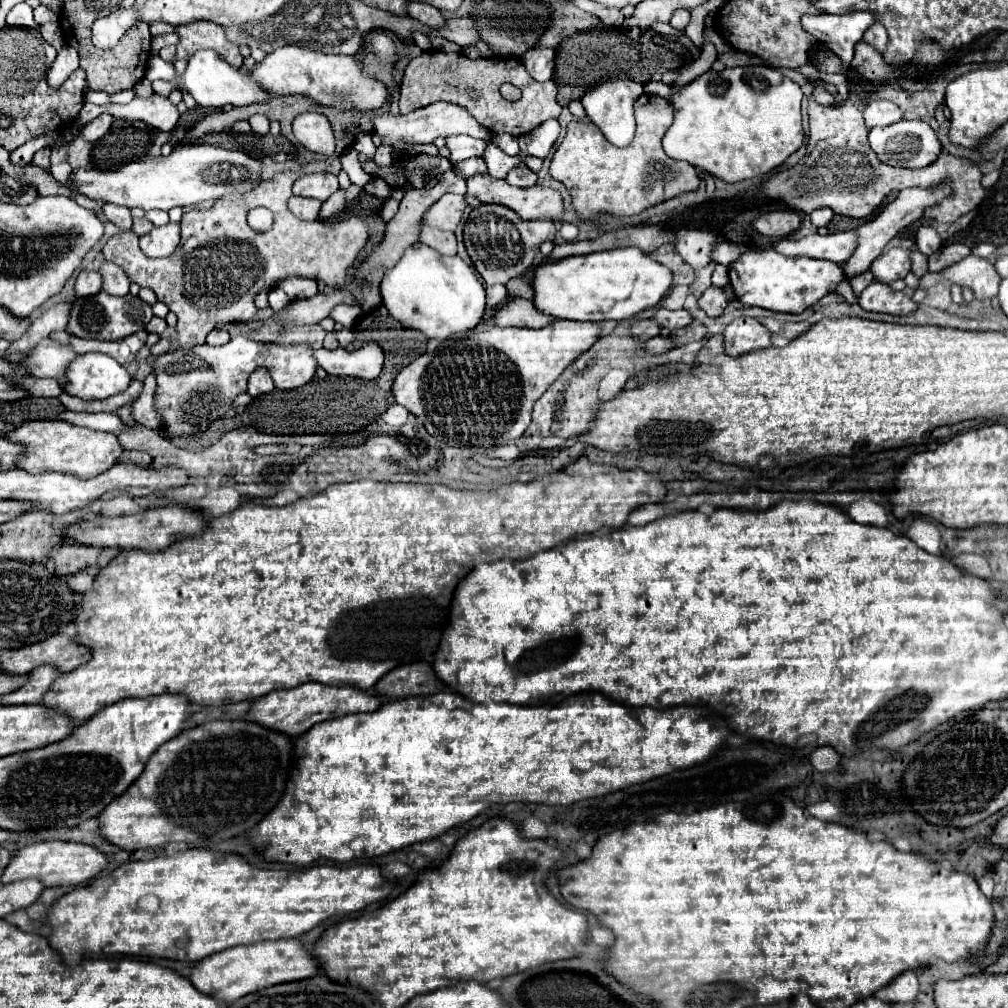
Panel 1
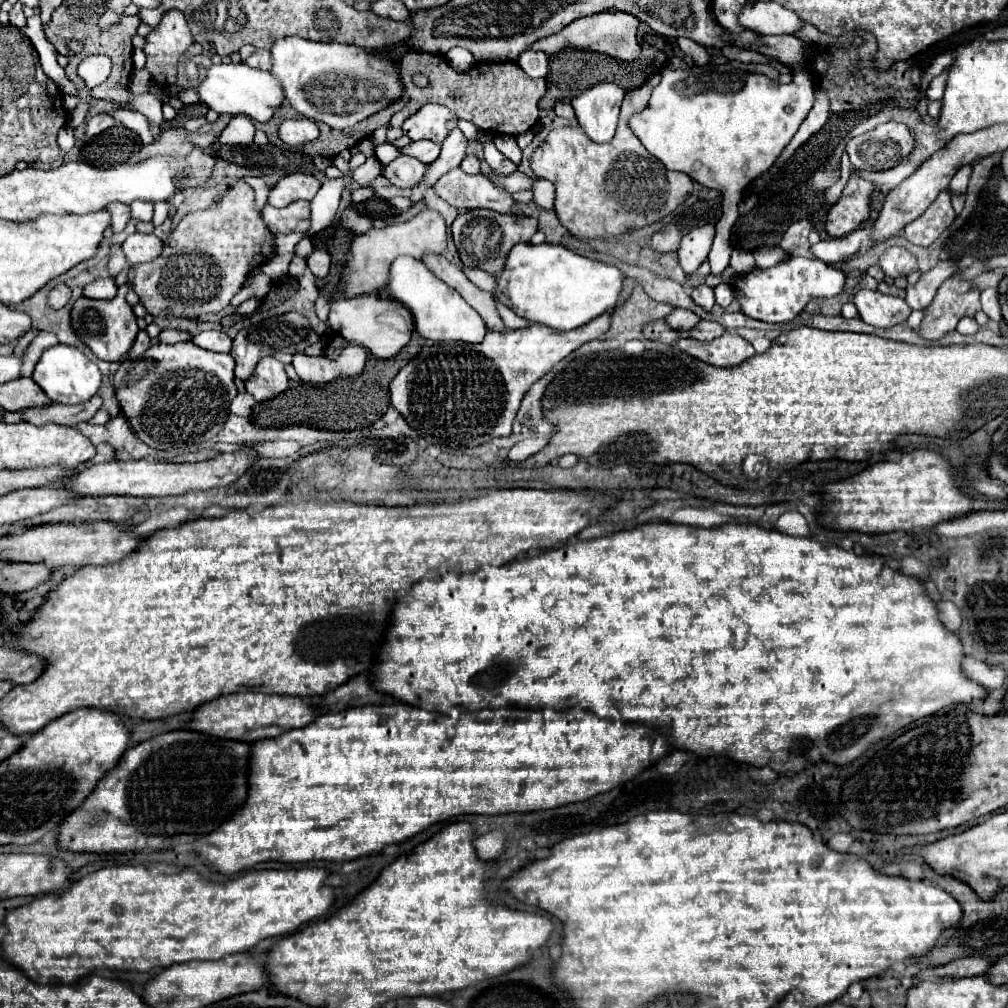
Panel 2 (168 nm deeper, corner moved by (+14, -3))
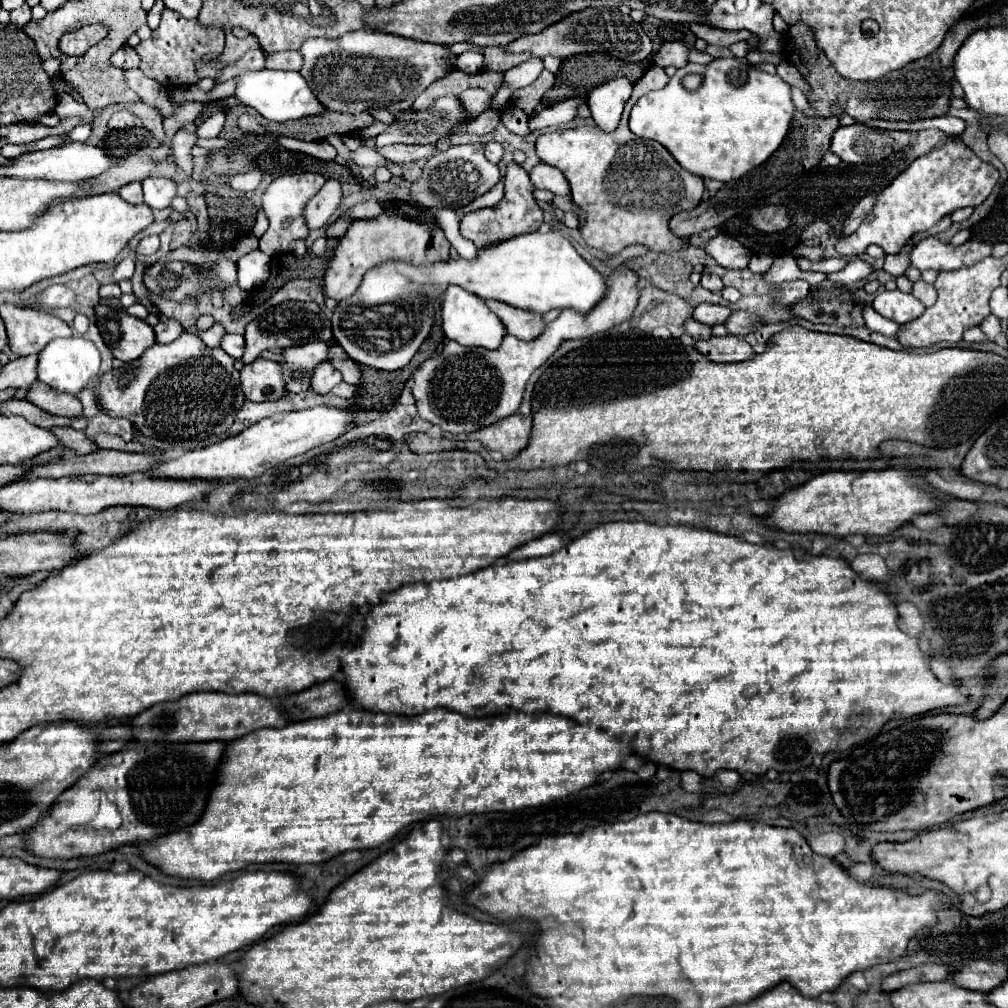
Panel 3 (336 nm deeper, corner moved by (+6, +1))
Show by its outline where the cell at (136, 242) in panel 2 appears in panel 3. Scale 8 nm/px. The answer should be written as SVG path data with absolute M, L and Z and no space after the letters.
M146 236L146 238L142 238L142 240L138 242L138 246L136 246L136 254L150 256L150 254L154 254L154 252L158 250L158 246L160 246L158 236Z

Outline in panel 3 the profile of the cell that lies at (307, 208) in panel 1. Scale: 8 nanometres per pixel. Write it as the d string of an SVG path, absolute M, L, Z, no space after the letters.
M328 180L324 184L324 188L308 202L306 210L304 210L304 218L310 230L322 228L328 218L334 214L334 210L340 206L342 200L342 188L338 180Z

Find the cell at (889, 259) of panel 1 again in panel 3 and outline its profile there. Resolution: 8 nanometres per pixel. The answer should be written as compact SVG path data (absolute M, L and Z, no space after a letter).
M926 238L914 246L910 262L918 270L960 270L992 256L992 244L982 240L968 240L962 246L952 246L938 238Z

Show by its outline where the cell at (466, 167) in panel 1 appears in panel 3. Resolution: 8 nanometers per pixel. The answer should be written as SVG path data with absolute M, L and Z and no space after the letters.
M488 142L486 148L484 148L484 154L488 156L488 160L492 164L498 164L502 160L502 156L504 156L504 146L500 142Z

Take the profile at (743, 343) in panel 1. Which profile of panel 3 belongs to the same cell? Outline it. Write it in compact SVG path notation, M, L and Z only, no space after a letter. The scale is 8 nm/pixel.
M714 336L712 340L698 340L696 350L704 354L710 362L728 364L728 362L744 362L754 356L752 346L740 336Z

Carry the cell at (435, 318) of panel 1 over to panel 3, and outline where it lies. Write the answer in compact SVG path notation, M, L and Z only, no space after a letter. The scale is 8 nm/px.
M450 286L444 294L444 302L442 302L442 328L444 334L450 340L456 340L462 346L468 348L488 348L488 350L496 350L502 342L502 338L506 336L506 328L502 324L502 320L486 306L484 300L480 300L478 296L462 290L460 286Z

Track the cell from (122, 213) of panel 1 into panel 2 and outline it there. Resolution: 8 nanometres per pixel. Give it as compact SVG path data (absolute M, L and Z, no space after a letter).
M108 204L104 210L112 218L112 222L110 222L112 230L114 232L122 232L124 226L128 224L128 220L130 220L130 206L124 206L124 204Z

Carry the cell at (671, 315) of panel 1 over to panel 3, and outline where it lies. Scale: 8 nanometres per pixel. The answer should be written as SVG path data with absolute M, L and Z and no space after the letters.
M700 304L694 310L694 318L698 322L704 322L708 326L714 324L724 324L732 316L732 310L726 306L716 306L716 304Z

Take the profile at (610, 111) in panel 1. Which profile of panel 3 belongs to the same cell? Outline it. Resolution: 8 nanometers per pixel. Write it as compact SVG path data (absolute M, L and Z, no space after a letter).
M614 78L596 86L588 96L588 106L596 126L604 132L616 130L624 104L632 94L632 82L628 78Z

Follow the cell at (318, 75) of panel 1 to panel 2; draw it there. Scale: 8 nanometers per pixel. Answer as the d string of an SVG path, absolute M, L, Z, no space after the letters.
M296 36L276 40L270 48L270 56L270 74L280 82L290 106L302 116L338 130L352 128L356 122L376 114L402 94L402 82L394 64L360 48L320 44Z

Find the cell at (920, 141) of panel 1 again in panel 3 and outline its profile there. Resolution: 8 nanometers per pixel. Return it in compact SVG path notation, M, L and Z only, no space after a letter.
M866 124L840 126L834 136L830 150L848 164L874 164L898 152L910 144L910 132L878 130Z

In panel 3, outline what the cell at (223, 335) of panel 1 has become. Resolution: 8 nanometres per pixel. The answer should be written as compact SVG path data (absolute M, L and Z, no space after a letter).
M226 334L222 340L222 350L226 350L226 354L230 354L232 358L240 360L244 354L244 336Z

